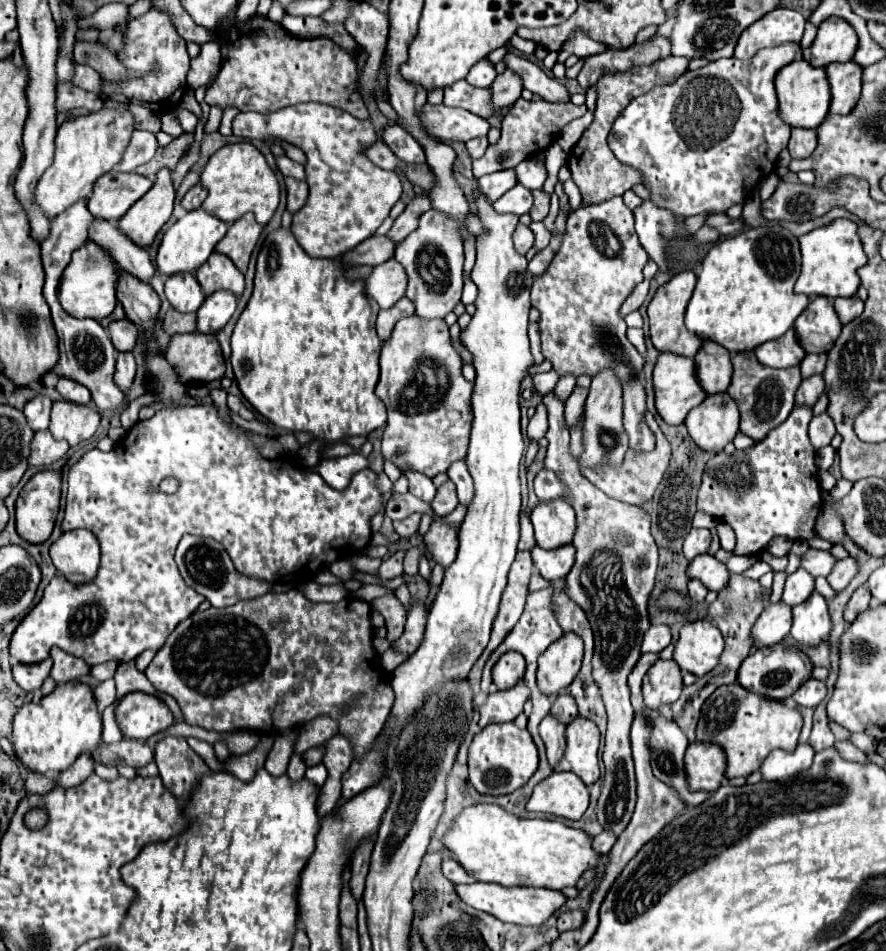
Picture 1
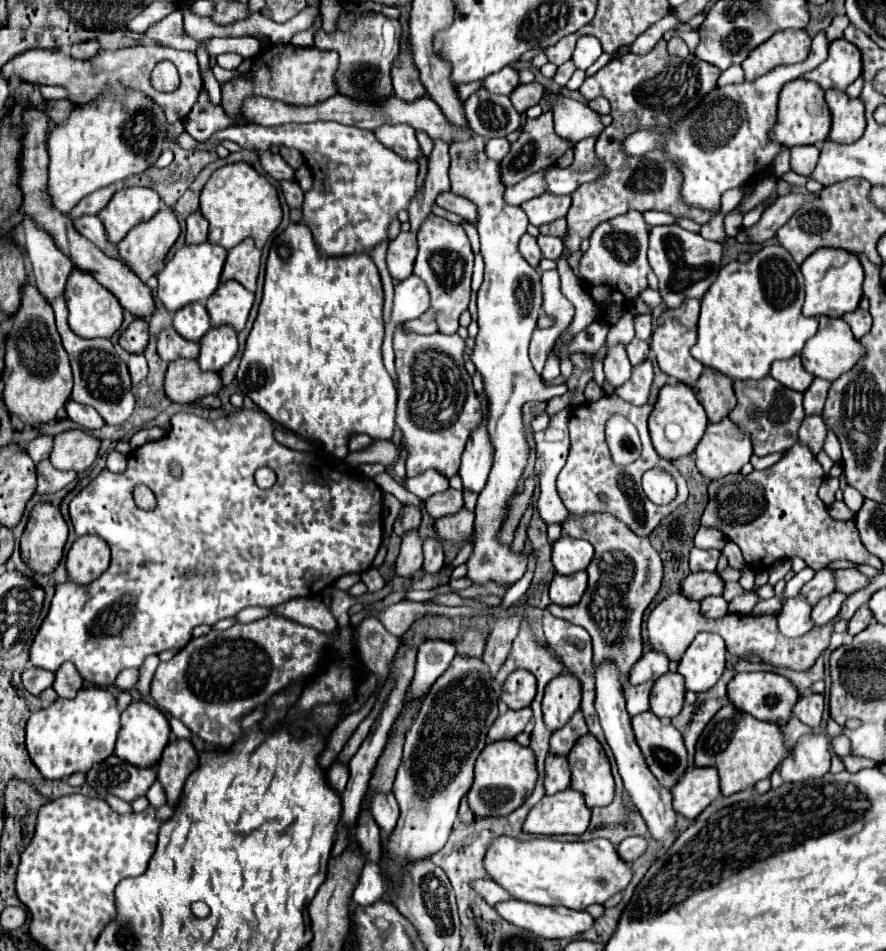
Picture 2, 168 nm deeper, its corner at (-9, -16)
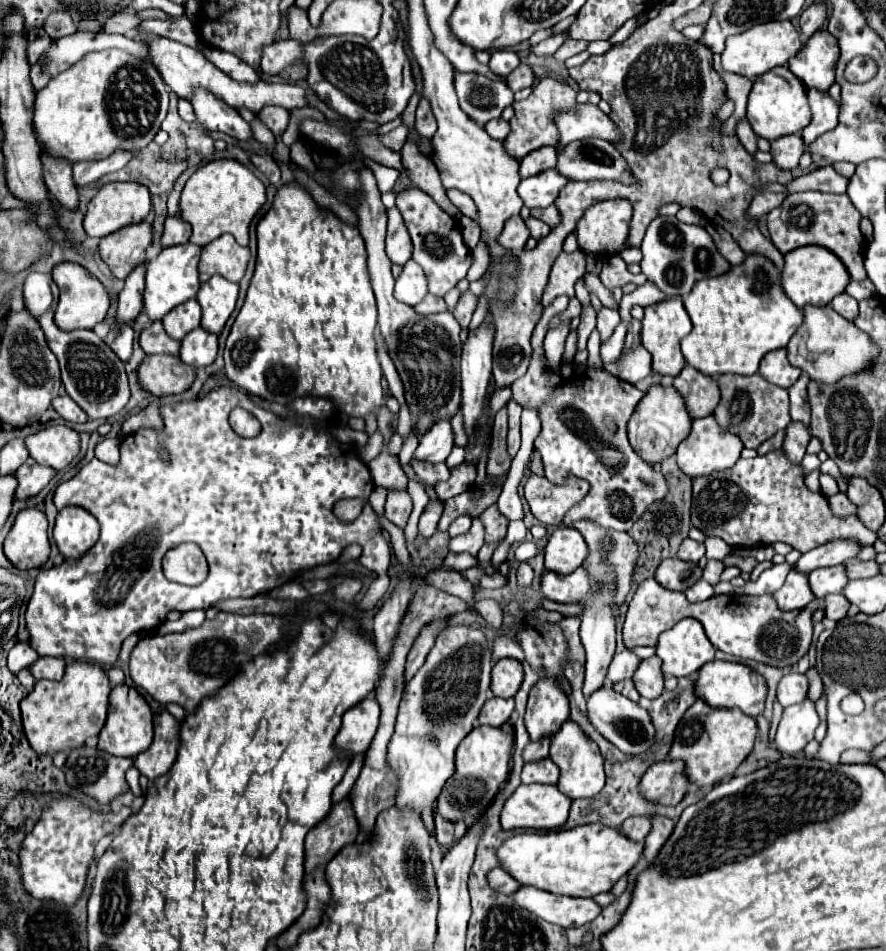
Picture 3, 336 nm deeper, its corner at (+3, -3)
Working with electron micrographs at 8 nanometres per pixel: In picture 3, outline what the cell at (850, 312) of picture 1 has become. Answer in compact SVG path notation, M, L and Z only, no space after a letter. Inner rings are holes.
M848 293L836 295L830 305L834 307L836 313L840 313L840 315L842 315L844 319L848 319L848 321L854 321L856 315L858 315L858 301L856 301L854 297L850 297Z

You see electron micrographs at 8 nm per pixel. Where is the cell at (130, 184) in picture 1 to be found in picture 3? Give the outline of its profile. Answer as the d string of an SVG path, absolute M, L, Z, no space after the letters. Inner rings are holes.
M130 181L106 183L98 189L98 193L88 203L88 211L84 217L84 229L86 229L88 237L106 237L126 225L140 223L148 215L150 207L152 207L152 203L150 203L148 187L144 187L140 183L130 183Z

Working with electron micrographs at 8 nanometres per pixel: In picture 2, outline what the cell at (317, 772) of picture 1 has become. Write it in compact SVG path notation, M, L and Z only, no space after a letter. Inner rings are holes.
M334 762L328 768L328 782L336 792L344 792L348 776L350 776L350 770L348 770L348 764L344 764L344 762Z

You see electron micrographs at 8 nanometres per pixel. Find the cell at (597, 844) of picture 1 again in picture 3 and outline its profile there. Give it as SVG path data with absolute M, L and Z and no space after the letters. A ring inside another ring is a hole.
M630 817L622 823L620 833L632 841L644 841L644 837L650 831L650 819L648 817Z

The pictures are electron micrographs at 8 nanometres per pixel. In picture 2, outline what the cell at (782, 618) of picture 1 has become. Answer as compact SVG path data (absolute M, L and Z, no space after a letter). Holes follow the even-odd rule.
M796 596L784 602L780 614L778 614L778 628L788 638L800 638L808 630L812 630L812 618L810 618L812 606L804 596Z

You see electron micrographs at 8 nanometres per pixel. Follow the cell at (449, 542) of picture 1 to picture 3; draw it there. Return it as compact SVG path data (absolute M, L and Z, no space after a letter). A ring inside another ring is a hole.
M458 465L452 469L450 473L450 479L446 483L438 483L436 485L436 495L438 495L438 501L446 503L448 499L464 493L466 489L472 489L474 485L474 477L476 477L476 467L474 465Z

